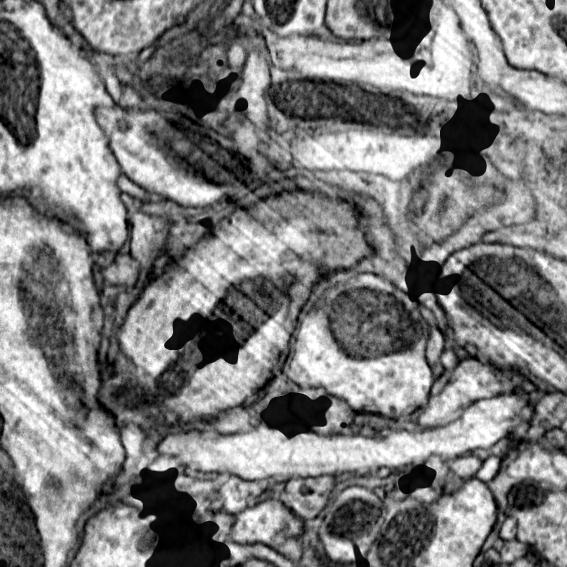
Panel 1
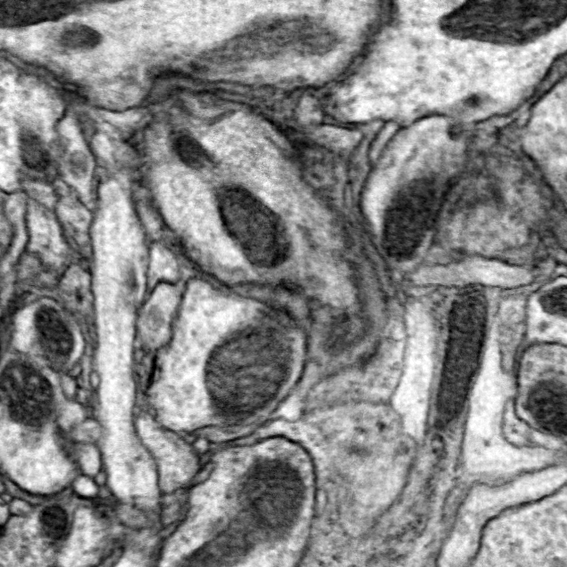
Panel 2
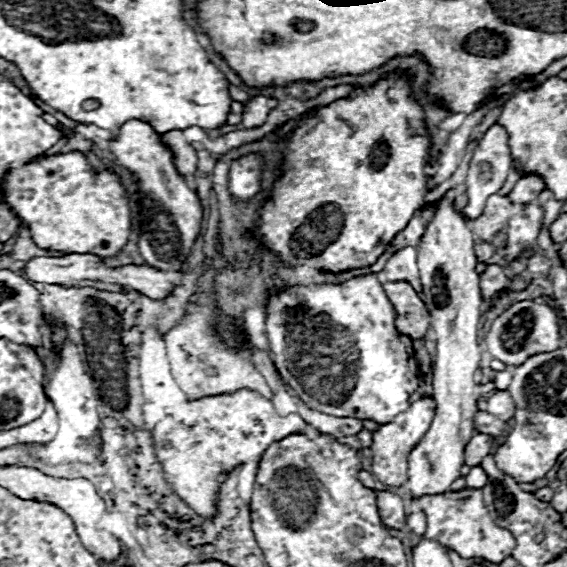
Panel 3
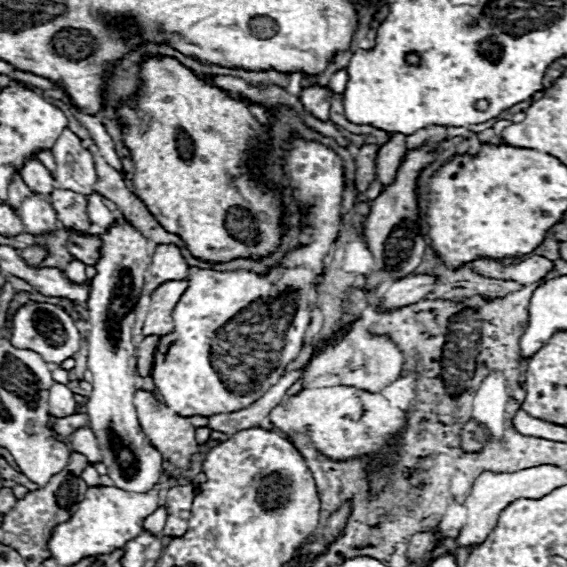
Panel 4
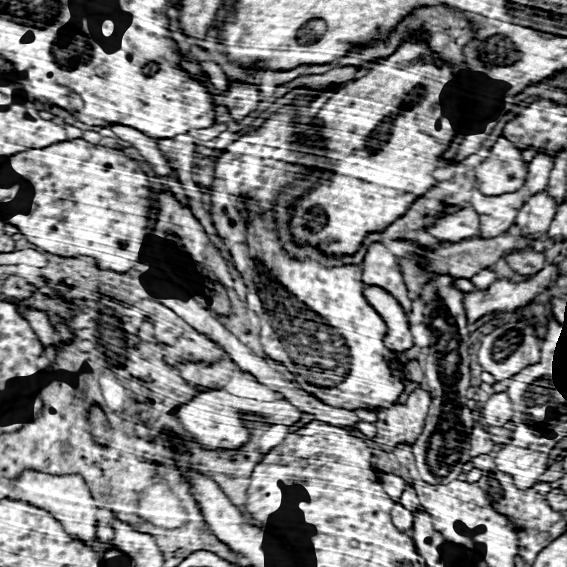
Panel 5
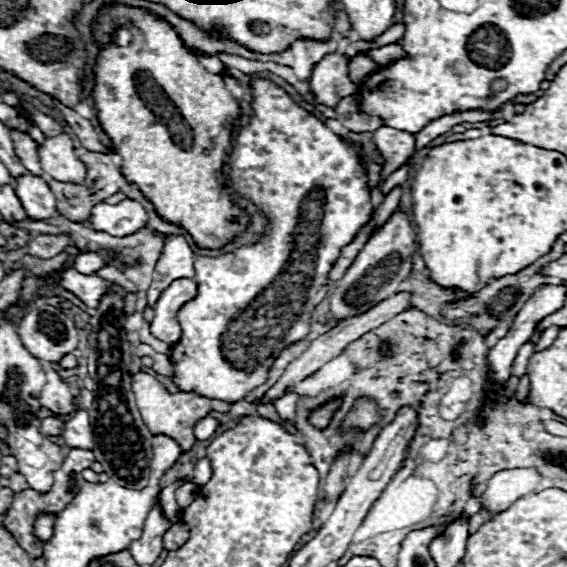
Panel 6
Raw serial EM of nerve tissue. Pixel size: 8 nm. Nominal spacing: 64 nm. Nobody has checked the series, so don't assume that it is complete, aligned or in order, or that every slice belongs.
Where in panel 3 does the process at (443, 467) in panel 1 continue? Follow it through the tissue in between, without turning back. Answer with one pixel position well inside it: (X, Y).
(484, 422)

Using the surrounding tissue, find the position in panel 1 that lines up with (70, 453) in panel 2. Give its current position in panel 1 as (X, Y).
(456, 487)

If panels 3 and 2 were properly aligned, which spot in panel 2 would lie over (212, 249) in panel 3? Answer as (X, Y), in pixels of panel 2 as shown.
(353, 244)

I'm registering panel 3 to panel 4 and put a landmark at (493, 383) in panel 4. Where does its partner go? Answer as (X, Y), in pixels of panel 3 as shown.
(73, 383)

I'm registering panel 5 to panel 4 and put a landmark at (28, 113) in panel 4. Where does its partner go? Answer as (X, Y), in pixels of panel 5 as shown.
(538, 119)

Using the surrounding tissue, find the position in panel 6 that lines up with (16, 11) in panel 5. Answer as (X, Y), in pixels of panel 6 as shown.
(543, 12)

